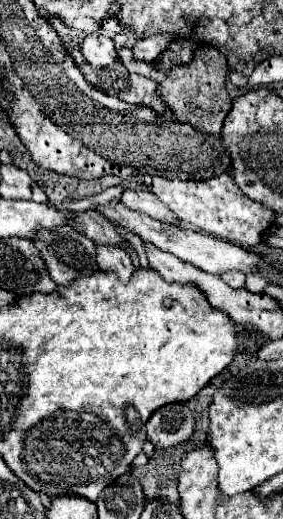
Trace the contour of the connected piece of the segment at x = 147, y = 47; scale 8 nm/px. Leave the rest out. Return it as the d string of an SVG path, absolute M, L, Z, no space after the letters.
M153 35L147 39L139 39L133 45L133 57L139 61L155 61L165 49L165 45L167 45L167 35Z

